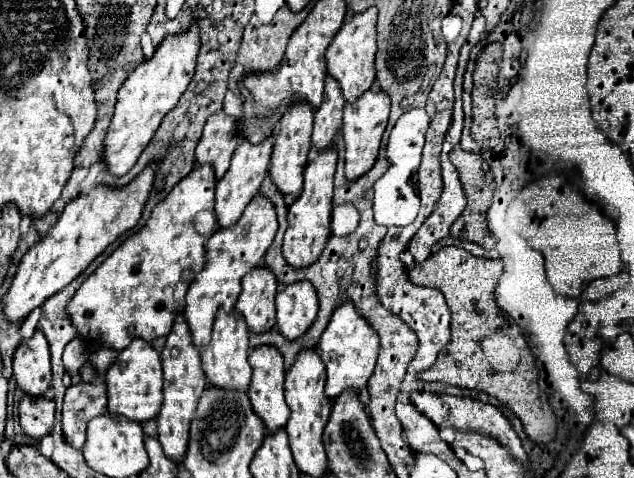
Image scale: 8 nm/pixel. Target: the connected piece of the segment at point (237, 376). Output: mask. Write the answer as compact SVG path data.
M219 310L213 324L211 342L207 344L207 348L201 348L201 362L203 362L203 372L207 376L207 384L233 388L233 390L247 390L251 382L251 364L247 362L247 356L249 356L247 322L237 310L231 310L231 312Z

